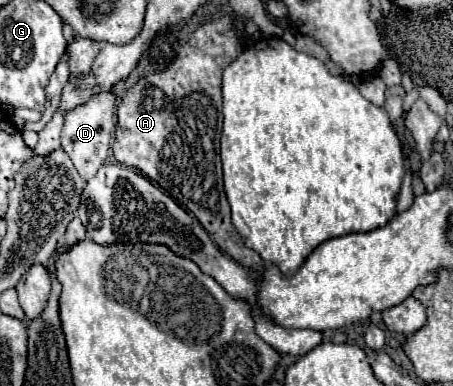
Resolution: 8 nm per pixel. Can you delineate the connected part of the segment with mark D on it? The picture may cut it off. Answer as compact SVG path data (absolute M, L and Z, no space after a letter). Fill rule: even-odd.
M105 90L105 92L93 94L85 104L75 106L73 110L67 110L63 114L65 124L61 130L61 146L69 154L69 158L73 160L77 172L85 182L97 174L99 166L107 158L109 142L115 128L115 110L117 110L117 96L113 90Z

